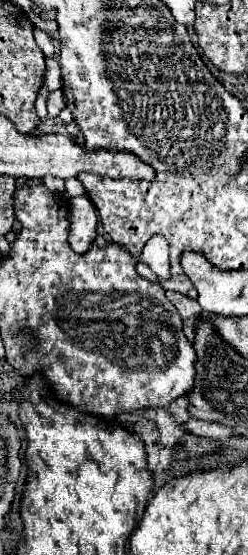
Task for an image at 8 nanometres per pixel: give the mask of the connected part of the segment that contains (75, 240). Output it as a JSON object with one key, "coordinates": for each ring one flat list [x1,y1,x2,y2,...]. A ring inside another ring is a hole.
{"coordinates":[[87,196,71,200,69,206,69,244,75,254,85,254,97,238,97,212]]}

